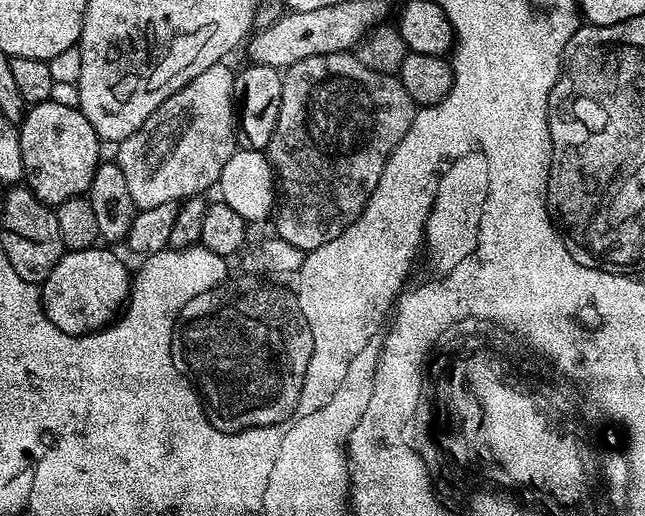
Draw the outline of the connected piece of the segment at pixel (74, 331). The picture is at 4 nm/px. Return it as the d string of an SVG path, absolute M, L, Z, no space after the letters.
M111 247L65 251L54 270L50 270L44 279L40 288L40 303L58 330L71 336L83 336L108 327L125 307L130 291L130 272L128 276L127 266L108 248Z

